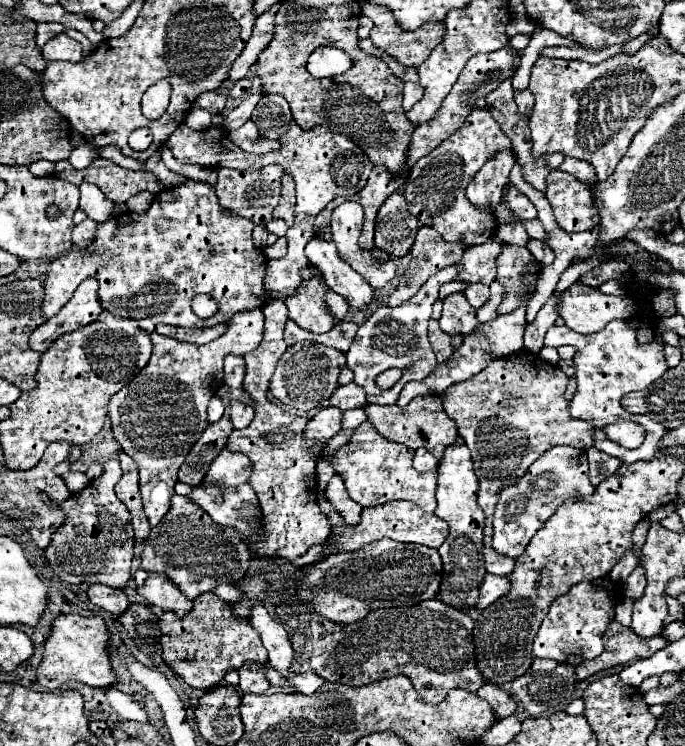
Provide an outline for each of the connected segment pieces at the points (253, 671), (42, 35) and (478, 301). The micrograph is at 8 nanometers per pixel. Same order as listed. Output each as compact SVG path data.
M246 662L242 666L240 674L240 690L244 694L264 694L270 688L270 682L266 678L266 666L260 662Z
M46 22L46 24L38 24L38 34L36 34L36 44L42 50L42 46L54 36L54 34L62 34L66 28L62 24L54 24L54 22Z
M470 284L466 290L464 290L464 296L468 298L468 302L478 310L480 306L484 306L490 298L490 290L484 286L484 284Z

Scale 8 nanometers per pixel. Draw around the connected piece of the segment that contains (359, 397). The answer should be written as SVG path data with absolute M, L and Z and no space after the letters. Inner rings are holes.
M346 384L346 386L338 386L332 394L332 398L328 400L328 404L340 408L342 412L352 410L352 408L362 408L366 406L366 394L358 384Z

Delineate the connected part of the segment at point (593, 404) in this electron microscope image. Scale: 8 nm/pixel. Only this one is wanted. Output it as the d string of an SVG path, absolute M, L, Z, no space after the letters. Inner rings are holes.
M636 274L632 278L632 284L628 286L628 296L636 300L638 304L638 312L640 312L640 318L630 318L630 320L616 320L616 322L610 322L606 324L604 330L596 332L596 334L578 334L574 330L570 330L568 326L552 326L546 334L546 346L558 348L558 346L564 346L564 344L572 344L578 348L578 354L576 354L576 362L580 364L580 374L576 374L576 380L578 380L578 392L576 396L572 398L570 402L570 414L574 418L580 418L580 420L588 420L596 426L594 430L594 448L622 460L622 462L638 462L638 460L652 460L656 458L656 450L658 450L658 444L660 444L660 438L668 432L662 424L654 422L654 420L648 420L646 416L638 416L638 414L628 414L620 400L624 394L628 392L634 392L634 390L644 390L648 388L654 380L658 380L666 370L666 360L664 360L664 340L658 338L658 334L654 334L652 342L648 344L638 344L636 340L636 330L638 326L652 326L652 296L656 294L656 286L652 286L646 278L646 274ZM618 420L634 420L638 424L644 426L646 430L646 440L642 442L642 446L638 450L626 450L622 448L620 444L616 442L610 442L608 436L602 432L602 426L606 424L612 424L612 422L618 422Z

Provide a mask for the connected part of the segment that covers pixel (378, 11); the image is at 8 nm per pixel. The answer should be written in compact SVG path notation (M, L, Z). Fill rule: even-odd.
M364 4L362 12L374 22L370 34L374 46L388 52L404 66L420 66L444 40L444 26L440 22L424 24L416 32L406 32L400 28L392 12L384 10L384 6Z

